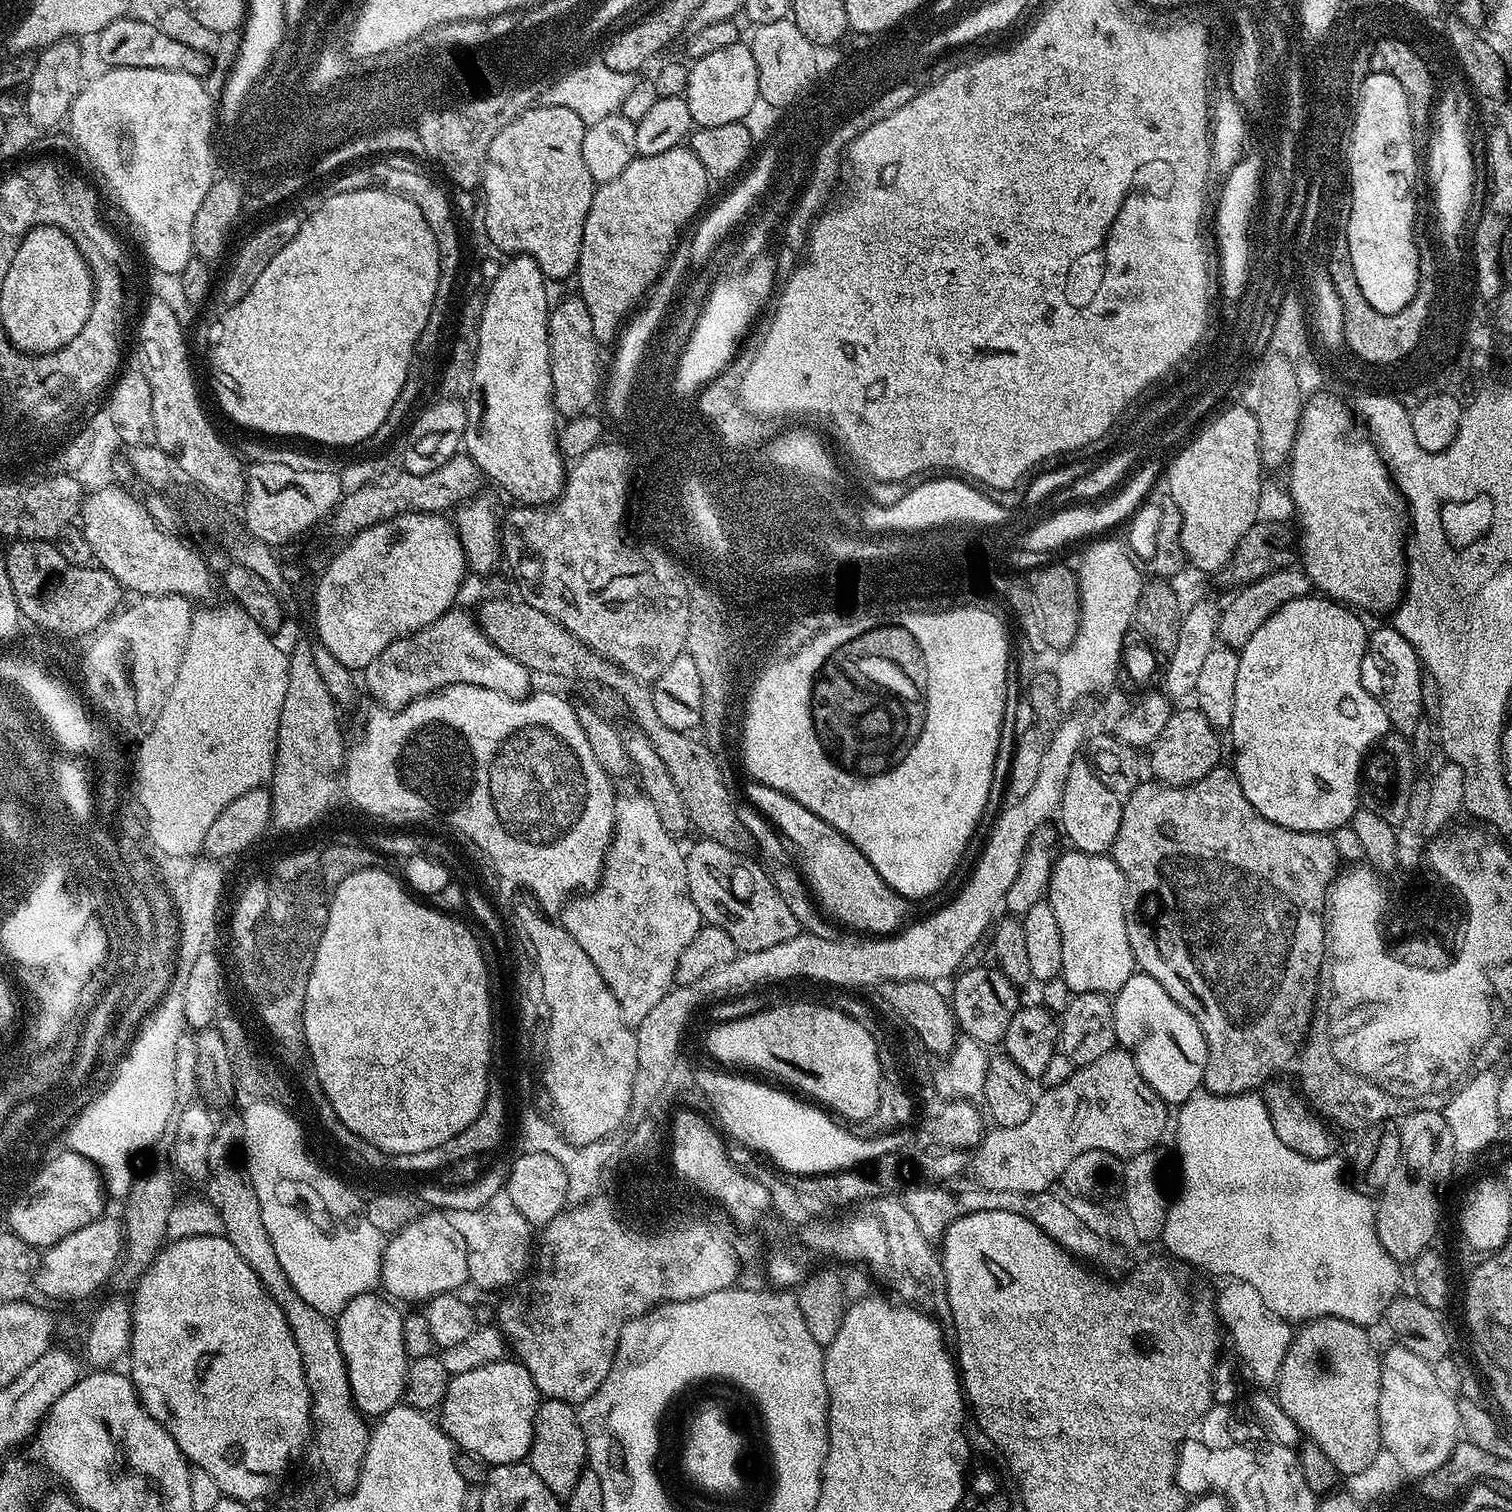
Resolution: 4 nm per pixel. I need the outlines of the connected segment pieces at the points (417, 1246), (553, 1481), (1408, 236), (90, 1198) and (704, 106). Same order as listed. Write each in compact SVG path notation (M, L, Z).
M428 1210L425 1213L425 1216L417 1215L409 1224L387 1237L380 1283L393 1301L427 1302L438 1294L459 1293L460 1287L469 1283L466 1242L462 1242L462 1234L450 1226L443 1211Z
M541 1399L536 1410L536 1425L532 1435L532 1449L526 1462L546 1482L555 1496L567 1498L578 1483L580 1473L585 1471L588 1459L588 1443L582 1434L582 1426L577 1409L561 1400Z
M1369 72L1356 100L1350 138L1349 182L1352 187L1352 205L1347 233L1354 278L1358 278L1358 286L1366 302L1370 302L1374 310L1384 308L1384 312L1401 308L1404 300L1412 296L1412 284L1416 284L1416 256L1412 256L1412 232L1408 232L1408 228L1412 228L1413 196L1408 196L1408 184L1412 184L1412 171L1417 168L1412 162L1412 154L1417 146L1414 134L1408 136L1409 116L1406 90L1402 90L1400 83L1390 74Z
M61 1150L56 1154L39 1165L38 1174L33 1175L27 1185L28 1196L17 1196L20 1204L14 1206L16 1229L30 1242L47 1246L62 1242L62 1238L74 1234L74 1230L90 1226L90 1222L106 1212L106 1189L99 1168L77 1152Z
M737 42L717 50L715 54L706 54L706 58L695 61L688 69L688 86L683 92L686 103L690 106L692 122L696 128L726 126L738 124L745 119L744 115L758 104L758 66L754 66L754 54L747 43Z

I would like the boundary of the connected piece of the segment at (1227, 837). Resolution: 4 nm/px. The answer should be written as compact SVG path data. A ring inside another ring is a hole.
M1221 766L1210 770L1210 774L1206 774L1206 778L1202 778L1193 784L1184 784L1181 788L1176 788L1173 784L1162 784L1159 782L1142 782L1130 793L1123 801L1124 809L1122 810L1122 818L1118 826L1118 834L1114 838L1110 849L1112 861L1122 870L1125 881L1129 885L1132 884L1140 892L1149 892L1152 896L1160 899L1160 904L1164 907L1164 912L1168 915L1168 921L1165 922L1164 928L1151 928L1148 924L1129 923L1128 937L1130 938L1130 950L1132 957L1136 959L1136 968L1146 973L1150 978L1154 978L1154 982L1158 982L1162 986L1162 990L1166 990L1166 994L1170 994L1170 998L1174 998L1174 1002L1178 1002L1178 1006L1182 1006L1187 1010L1195 1020L1200 1024L1202 1034L1206 1038L1206 1046L1208 1047L1208 1065L1204 1071L1203 1087L1209 1092L1218 1094L1219 1096L1237 1096L1243 1092L1255 1092L1263 1089L1288 1063L1297 1059L1298 1053L1301 1051L1302 1045L1308 1034L1308 1027L1312 1024L1312 1016L1315 1010L1316 993L1320 982L1320 968L1324 962L1324 950L1326 939L1326 901L1328 899L1328 887L1331 886L1333 880L1338 875L1338 869L1341 867L1342 861L1339 854L1334 850L1334 842L1331 835L1323 832L1299 832L1298 830L1290 830L1286 826L1278 826L1274 822L1270 822L1270 818L1266 818L1262 814L1258 814L1258 810L1254 810L1254 806L1250 806L1250 802L1246 798L1246 794L1242 794L1242 786L1238 782L1235 771L1231 767Z

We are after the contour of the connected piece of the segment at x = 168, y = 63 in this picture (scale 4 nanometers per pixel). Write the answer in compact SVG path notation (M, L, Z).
M129 14L119 20L110 22L94 37L96 56L104 63L105 69L110 68L145 68L146 70L178 70L182 74L205 75L209 57L202 52L196 52L190 46L170 38L163 32L159 23L151 19L137 19Z

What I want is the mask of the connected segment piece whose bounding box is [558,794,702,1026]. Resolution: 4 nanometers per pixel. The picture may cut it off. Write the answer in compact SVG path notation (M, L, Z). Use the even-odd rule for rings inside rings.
M643 794L621 795L616 802L616 828L612 831L612 840L608 843L608 855L604 858L604 873L600 876L600 883L587 894L573 895L558 916L559 923L563 924L564 929L570 934L570 938L574 938L574 942L578 942L578 946L582 946L582 950L586 950L590 962L594 962L594 966L598 966L598 974L602 974L602 978L606 982L606 986L610 986L614 998L618 998L622 1018L630 1026L640 1024L642 1018L646 1018L646 1014L650 1014L650 1010L654 1010L654 1006L658 1006L658 1002L662 1002L662 998L666 998L666 994L674 986L676 967L678 958L682 958L682 950L686 950L686 946L690 946L694 934L698 934L698 930L702 927L700 911L698 906L694 906L694 898L690 898L690 886L686 882L684 852L676 844L679 844L677 837L666 834L666 826L662 826L662 822L658 818L658 810L654 810L654 802L650 802L648 796Z

